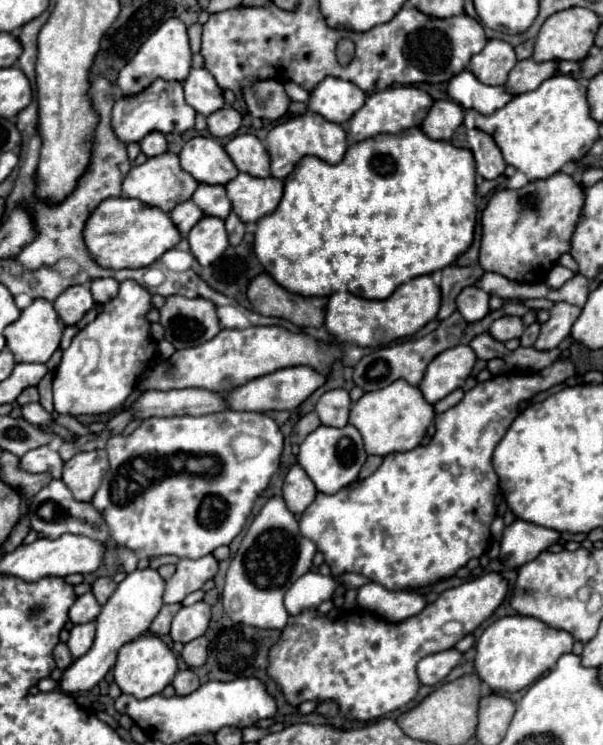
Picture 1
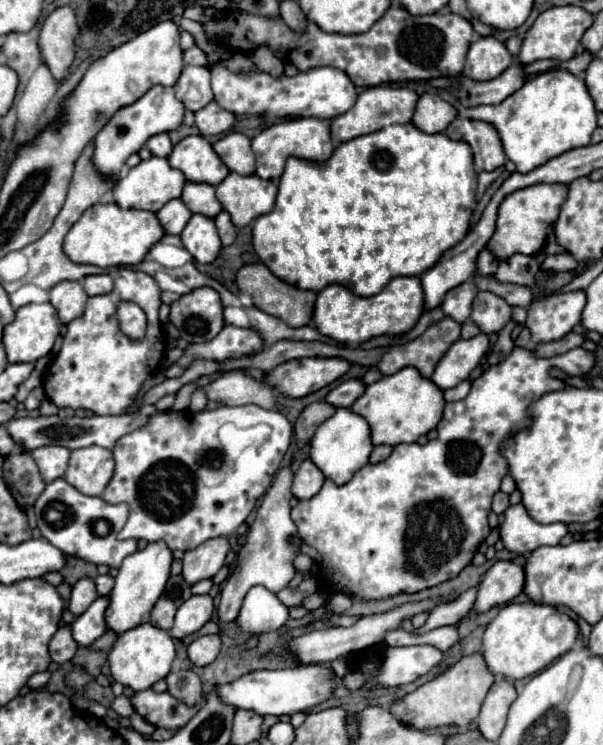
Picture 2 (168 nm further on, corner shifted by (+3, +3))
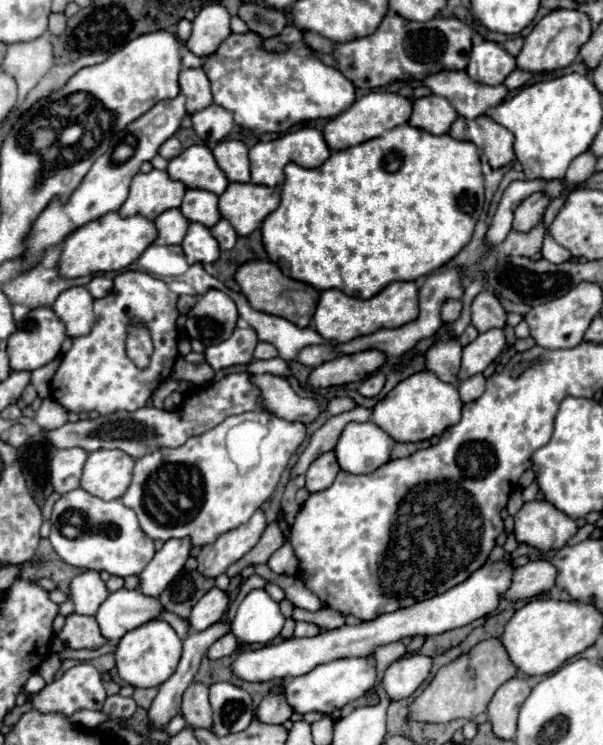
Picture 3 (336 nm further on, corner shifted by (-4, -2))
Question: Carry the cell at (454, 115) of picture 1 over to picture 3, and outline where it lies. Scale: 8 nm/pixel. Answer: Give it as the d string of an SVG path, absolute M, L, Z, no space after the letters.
M426 95L426 97L414 99L412 115L408 123L432 135L444 135L448 133L456 117L458 117L456 109L448 103L448 99L438 97L438 95Z

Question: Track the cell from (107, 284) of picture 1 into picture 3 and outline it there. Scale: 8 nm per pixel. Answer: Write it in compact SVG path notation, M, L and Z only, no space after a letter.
M96 275L96 277L92 277L92 281L86 287L94 299L100 299L100 297L108 295L108 291L112 291L112 281L106 279L104 275Z

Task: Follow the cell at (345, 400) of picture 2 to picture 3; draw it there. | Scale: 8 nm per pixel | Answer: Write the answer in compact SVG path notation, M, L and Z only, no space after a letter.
M378 371L376 375L370 375L362 385L360 385L360 395L364 395L364 397L376 397L380 391L382 391L382 387L384 387L384 383L386 383L386 373L384 371Z

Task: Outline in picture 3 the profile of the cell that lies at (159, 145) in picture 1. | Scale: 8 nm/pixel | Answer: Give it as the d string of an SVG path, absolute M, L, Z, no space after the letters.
M170 137L162 147L160 147L160 155L164 157L164 159L174 159L176 155L180 155L182 153L182 147L180 147L180 141L176 139L176 137Z

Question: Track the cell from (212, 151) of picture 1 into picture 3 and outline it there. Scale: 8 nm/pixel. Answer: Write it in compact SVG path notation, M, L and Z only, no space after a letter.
M192 145L168 163L170 179L184 183L190 189L204 189L222 195L228 187L226 175L216 165L212 151L206 145Z

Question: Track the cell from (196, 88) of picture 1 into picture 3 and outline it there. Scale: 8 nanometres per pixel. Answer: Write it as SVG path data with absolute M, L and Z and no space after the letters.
M200 67L180 71L180 91L186 95L186 111L196 113L212 105L212 91L206 73Z

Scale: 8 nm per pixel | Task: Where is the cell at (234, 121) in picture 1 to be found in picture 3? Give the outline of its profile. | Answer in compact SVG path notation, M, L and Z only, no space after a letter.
M210 105L202 111L192 113L190 117L192 117L192 127L196 135L208 145L222 141L234 127L232 115L226 109L222 109L220 105Z

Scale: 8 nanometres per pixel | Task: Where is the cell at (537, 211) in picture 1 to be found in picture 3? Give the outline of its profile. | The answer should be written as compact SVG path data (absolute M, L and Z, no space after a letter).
M538 191L538 193L532 193L530 197L526 197L518 209L514 211L514 229L516 231L530 231L542 217L542 213L546 211L548 207L548 197Z

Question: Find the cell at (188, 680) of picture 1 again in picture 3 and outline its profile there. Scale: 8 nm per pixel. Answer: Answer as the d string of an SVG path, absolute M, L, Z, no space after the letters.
M192 683L182 699L182 715L190 727L212 729L212 709L208 703L208 687Z

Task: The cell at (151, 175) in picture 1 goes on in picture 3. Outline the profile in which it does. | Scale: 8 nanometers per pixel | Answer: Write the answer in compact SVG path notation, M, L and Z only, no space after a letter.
M152 169L150 173L138 173L130 183L130 195L120 207L122 217L142 215L154 221L160 213L180 207L186 187L180 181L172 181L166 171Z

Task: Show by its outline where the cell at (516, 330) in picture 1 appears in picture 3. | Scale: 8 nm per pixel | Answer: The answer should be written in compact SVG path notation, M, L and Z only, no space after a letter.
M482 291L472 301L472 325L478 333L506 325L506 311L494 293Z

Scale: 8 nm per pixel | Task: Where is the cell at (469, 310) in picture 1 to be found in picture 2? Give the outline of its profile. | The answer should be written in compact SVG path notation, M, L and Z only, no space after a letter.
M469 278L467 282L463 282L461 286L449 290L443 298L443 312L447 316L451 316L455 322L463 324L469 316L471 316L471 306L473 306L473 298L477 296L479 288L475 286L473 278Z

